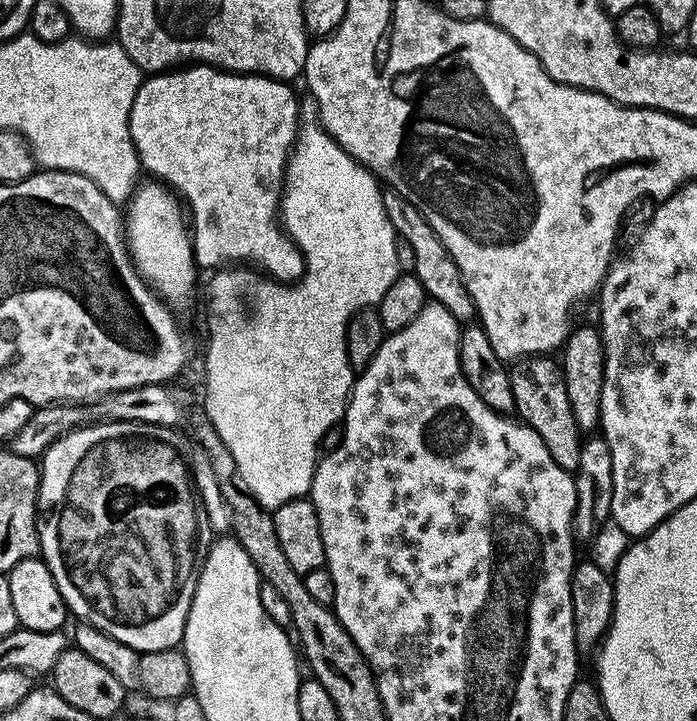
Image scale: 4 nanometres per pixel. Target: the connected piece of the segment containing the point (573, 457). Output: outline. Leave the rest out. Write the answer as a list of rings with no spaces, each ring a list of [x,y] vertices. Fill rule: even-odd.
[[[548,354],[526,356],[515,361],[510,371],[516,403],[515,415],[528,427],[533,428],[538,438],[542,438],[542,442],[546,442],[550,458],[554,458],[554,462],[558,462],[558,466],[562,466],[567,472],[573,473],[578,466],[582,433],[578,422],[574,422],[574,410],[570,410],[563,364]]]

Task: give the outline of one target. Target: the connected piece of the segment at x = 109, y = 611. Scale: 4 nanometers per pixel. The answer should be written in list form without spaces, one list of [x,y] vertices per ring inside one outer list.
[[[133,420],[89,422],[73,428],[64,436],[59,436],[38,460],[40,489],[36,495],[36,529],[40,539],[40,556],[50,574],[54,574],[54,582],[58,582],[58,594],[62,594],[73,617],[88,616],[87,623],[91,627],[97,628],[106,636],[111,636],[120,644],[125,644],[136,654],[174,648],[183,641],[184,627],[194,598],[194,590],[198,586],[200,570],[210,547],[209,533],[200,532],[202,512],[193,489],[189,465],[183,455],[180,457],[179,450],[170,441],[163,440],[154,432],[157,431],[151,430],[149,425]]]

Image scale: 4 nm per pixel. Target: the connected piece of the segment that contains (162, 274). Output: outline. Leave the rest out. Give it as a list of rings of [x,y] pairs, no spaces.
[[[141,183],[126,205],[128,251],[132,253],[132,260],[141,276],[165,301],[188,300],[196,288],[198,273],[192,233],[181,201],[163,183],[148,183],[152,184]]]

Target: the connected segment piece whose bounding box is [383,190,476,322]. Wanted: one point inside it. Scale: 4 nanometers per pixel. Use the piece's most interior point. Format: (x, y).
(439, 274)

